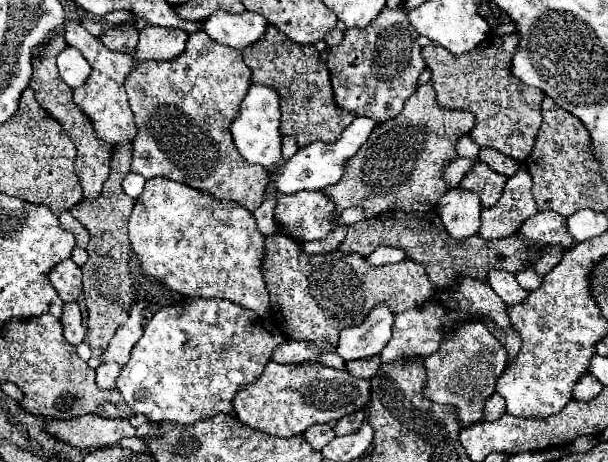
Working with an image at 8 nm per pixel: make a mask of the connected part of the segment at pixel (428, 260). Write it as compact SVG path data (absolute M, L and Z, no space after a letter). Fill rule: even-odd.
M388 211L382 215L376 215L368 221L356 223L348 227L348 237L344 239L344 245L340 245L340 251L344 253L358 253L368 259L370 265L388 265L388 263L400 263L406 257L422 263L426 267L426 273L430 281L434 283L434 289L448 289L458 275L470 275L474 279L484 279L490 269L504 269L510 273L522 271L528 263L534 263L530 255L528 241L514 233L514 237L486 241L480 235L468 237L464 241L456 241L454 237L448 237L438 213L404 213L404 211ZM388 245L388 247L380 247ZM404 249L404 251L400 251ZM406 253L406 255L404 255Z

